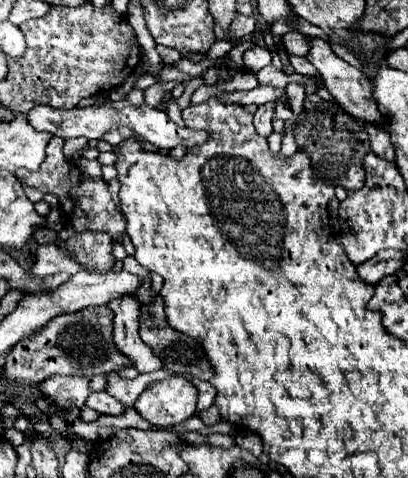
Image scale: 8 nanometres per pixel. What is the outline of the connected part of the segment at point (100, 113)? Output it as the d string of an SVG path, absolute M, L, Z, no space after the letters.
M127 100L121 102L107 102L103 106L87 106L87 108L71 108L71 110L55 110L55 108L47 108L47 106L35 106L29 114L27 114L29 124L39 130L39 132L49 132L53 136L59 136L63 140L67 138L75 138L75 136L83 136L89 140L101 140L107 132L111 132L113 128L121 128L127 126L133 130L133 134L149 144L153 144L155 148L175 148L175 146L185 146L185 148L195 148L199 144L205 144L211 138L211 132L203 132L203 130L191 130L187 126L179 126L173 120L169 120L165 110L159 108L151 108L147 104L141 106L131 106Z

